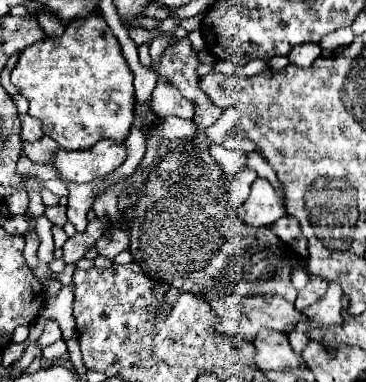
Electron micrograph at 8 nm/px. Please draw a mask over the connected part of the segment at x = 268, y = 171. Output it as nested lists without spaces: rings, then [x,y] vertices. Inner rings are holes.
[[[252,152],[247,154],[246,166],[255,170],[258,177],[267,179],[276,190],[280,190],[279,194],[283,195],[283,188],[277,178],[276,172],[259,153]]]

